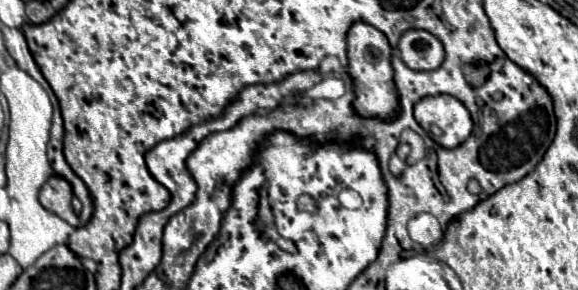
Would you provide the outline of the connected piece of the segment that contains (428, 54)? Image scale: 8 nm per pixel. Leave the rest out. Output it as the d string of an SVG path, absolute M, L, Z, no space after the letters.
M421 29L405 31L399 39L397 49L403 63L415 71L437 69L445 59L441 41L429 31L421 31Z

